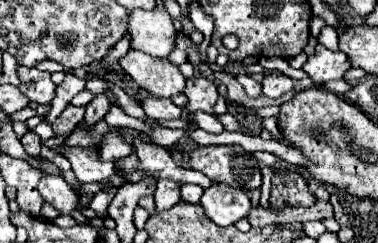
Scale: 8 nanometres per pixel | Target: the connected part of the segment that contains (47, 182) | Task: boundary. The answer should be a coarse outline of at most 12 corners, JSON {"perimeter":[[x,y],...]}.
{"perimeter":[[45,174],[39,190],[61,214],[77,208],[77,194],[61,178]]}

